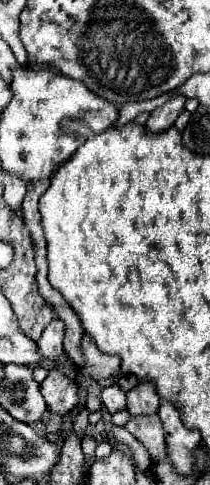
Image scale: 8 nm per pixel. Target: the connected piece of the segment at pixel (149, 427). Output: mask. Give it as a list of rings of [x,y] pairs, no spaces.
[[[142,415],[142,417],[130,417],[124,425],[152,455],[152,463],[164,463],[166,461],[166,445],[164,445],[164,431],[158,415]]]

